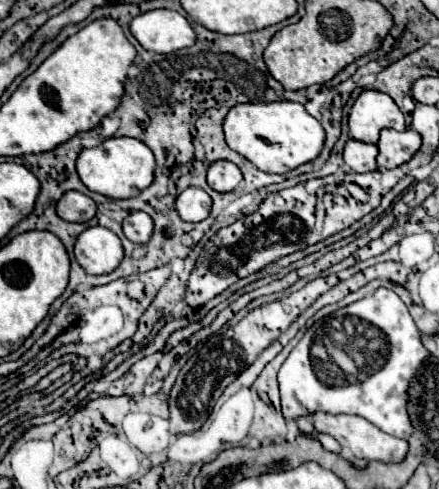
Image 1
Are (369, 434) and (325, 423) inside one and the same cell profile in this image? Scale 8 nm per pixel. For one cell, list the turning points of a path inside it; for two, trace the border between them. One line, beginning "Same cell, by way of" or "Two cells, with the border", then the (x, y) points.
Same cell, by way of (347, 431)

